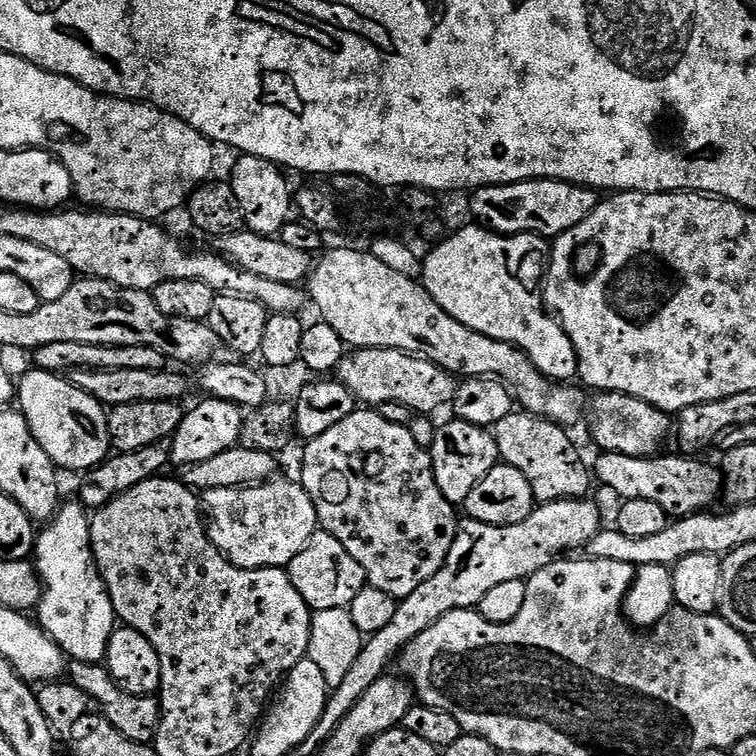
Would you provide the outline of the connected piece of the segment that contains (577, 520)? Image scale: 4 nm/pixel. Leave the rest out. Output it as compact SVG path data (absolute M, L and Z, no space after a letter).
M586 498L555 500L554 503L535 507L531 515L514 524L488 524L469 516L463 517L456 525L455 542L450 548L450 554L437 574L418 586L405 601L397 603L394 618L390 618L390 626L382 626L382 630L363 641L354 666L350 666L350 674L342 678L342 686L331 689L328 705L318 722L320 730L324 732L322 736L328 740L330 734L334 734L358 698L362 698L362 694L385 675L384 667L391 660L393 663L404 647L437 618L456 609L473 609L486 596L486 590L494 589L499 583L526 580L538 569L545 568L563 555L564 550L587 545L602 528L600 512L590 501Z

